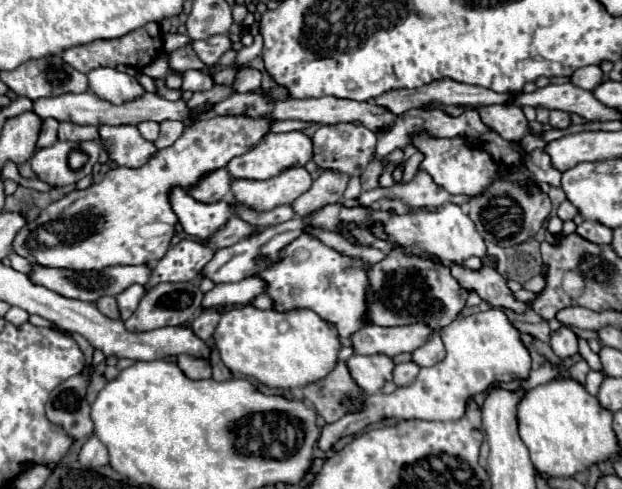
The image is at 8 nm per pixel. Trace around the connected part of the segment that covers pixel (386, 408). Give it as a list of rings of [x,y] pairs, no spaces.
[[[488,309],[488,311],[480,311],[468,317],[460,317],[456,321],[452,321],[448,327],[440,329],[440,337],[444,341],[444,349],[446,349],[446,357],[434,365],[434,367],[424,367],[420,369],[418,377],[414,383],[406,385],[406,387],[398,387],[394,393],[386,395],[382,391],[366,397],[366,405],[362,405],[360,411],[356,413],[346,413],[346,417],[340,417],[338,421],[330,423],[330,425],[322,425],[322,433],[318,439],[318,449],[328,451],[332,445],[336,445],[342,437],[354,435],[354,433],[362,433],[366,427],[376,425],[380,421],[386,419],[430,419],[430,421],[456,421],[464,417],[466,411],[466,401],[478,393],[486,393],[490,387],[500,385],[500,383],[510,383],[514,379],[526,379],[530,375],[530,367],[532,367],[532,357],[528,353],[528,349],[524,347],[524,343],[520,341],[520,331],[510,323],[510,319],[506,317],[504,309]]]

